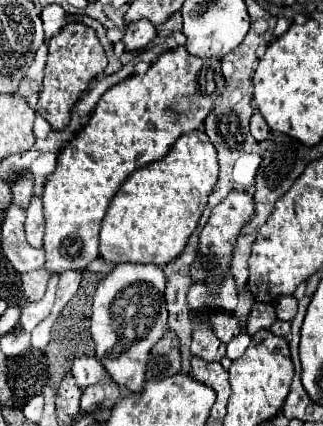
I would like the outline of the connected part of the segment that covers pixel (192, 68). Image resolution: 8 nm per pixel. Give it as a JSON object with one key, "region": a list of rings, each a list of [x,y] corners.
{"region":[[[177,47],[165,51],[145,75],[131,75],[125,81],[111,87],[97,103],[95,111],[91,113],[89,123],[81,129],[59,153],[57,169],[47,177],[45,193],[43,193],[43,211],[45,211],[45,237],[43,249],[47,253],[45,269],[49,275],[59,275],[63,271],[83,271],[87,265],[99,257],[99,227],[109,207],[111,197],[123,185],[123,181],[149,163],[163,159],[171,145],[185,133],[195,131],[203,125],[205,117],[209,115],[213,101],[225,89],[225,81],[219,69],[219,61],[213,59],[205,63],[187,53],[185,47]]]}

